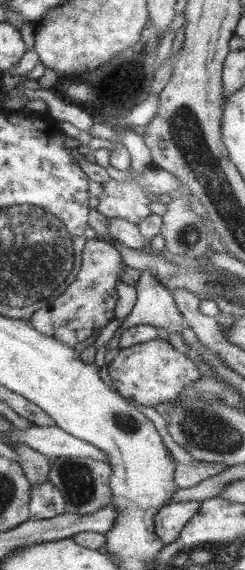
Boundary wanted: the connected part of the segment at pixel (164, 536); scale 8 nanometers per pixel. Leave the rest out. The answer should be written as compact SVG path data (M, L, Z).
M173 502L162 506L153 517L155 534L168 545L175 542L189 519L199 510L200 502Z

